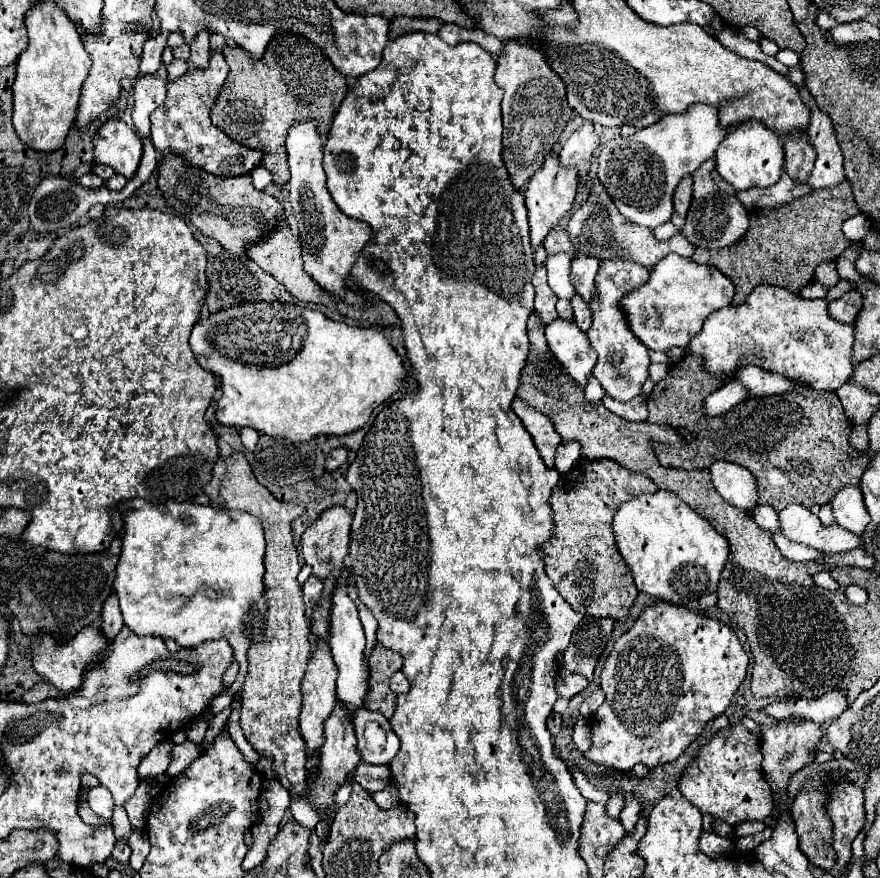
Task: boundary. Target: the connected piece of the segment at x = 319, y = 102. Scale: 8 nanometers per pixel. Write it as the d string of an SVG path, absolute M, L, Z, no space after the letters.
M289 36L273 38L261 60L251 60L241 48L225 48L229 76L211 108L213 124L231 140L263 152L261 164L273 174L279 188L289 182L285 157L285 136L299 120L317 120L317 128L327 136L333 116L347 92L347 80L329 64L329 58L309 42L293 42Z

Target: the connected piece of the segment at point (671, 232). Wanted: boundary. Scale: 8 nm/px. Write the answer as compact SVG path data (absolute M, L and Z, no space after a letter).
M665 222L665 224L661 224L659 228L653 230L653 234L655 234L657 240L669 240L669 238L675 236L677 232L679 232L679 230L673 226L673 222Z

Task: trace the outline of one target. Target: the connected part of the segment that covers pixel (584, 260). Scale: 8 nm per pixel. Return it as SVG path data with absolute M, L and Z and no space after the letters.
M577 254L571 262L571 284L575 286L577 294L589 304L593 300L593 292L595 292L595 276L597 276L597 268L599 268L599 260L597 258L589 258L589 256L581 256Z

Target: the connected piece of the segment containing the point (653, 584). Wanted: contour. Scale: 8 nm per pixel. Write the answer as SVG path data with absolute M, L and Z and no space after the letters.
M657 490L655 494L641 494L633 500L623 502L615 512L613 532L617 550L623 556L639 592L645 592L655 600L677 606L689 606L697 602L701 596L715 592L719 574L727 562L729 544L715 528L709 526L707 520L703 520L691 506L681 502L675 492Z

